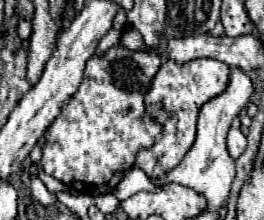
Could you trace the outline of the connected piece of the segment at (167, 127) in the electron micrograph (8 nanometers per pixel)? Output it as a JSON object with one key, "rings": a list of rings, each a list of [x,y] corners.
{"rings":[[[192,59],[190,63],[184,63],[184,65],[166,61],[160,67],[158,75],[154,77],[152,87],[144,99],[148,115],[164,125],[164,133],[162,133],[162,139],[154,143],[154,147],[138,153],[136,167],[140,167],[148,177],[154,177],[154,179],[170,173],[194,143],[196,119],[202,103],[220,95],[226,89],[226,79],[230,79],[230,67],[216,59]]]}

